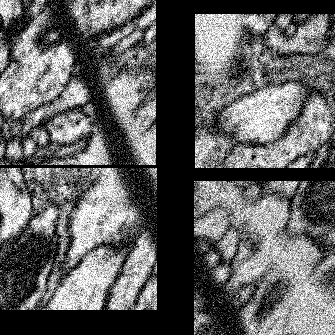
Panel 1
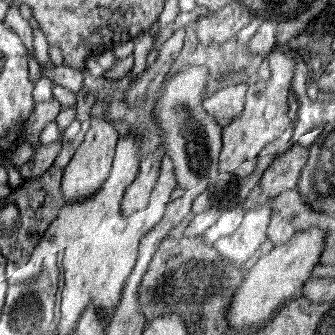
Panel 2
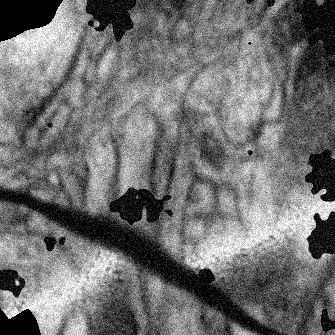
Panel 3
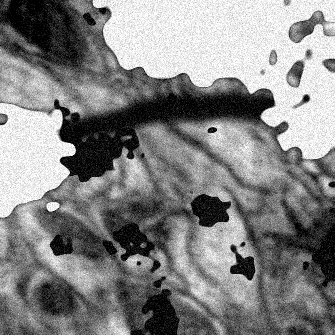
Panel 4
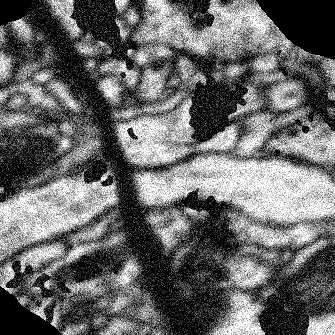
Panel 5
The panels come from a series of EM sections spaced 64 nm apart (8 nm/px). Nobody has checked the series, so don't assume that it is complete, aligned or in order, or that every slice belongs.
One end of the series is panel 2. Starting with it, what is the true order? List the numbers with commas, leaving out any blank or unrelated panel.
2, 3, 1, 4, 5

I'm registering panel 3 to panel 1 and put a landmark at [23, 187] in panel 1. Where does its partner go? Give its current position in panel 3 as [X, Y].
[58, 252]

